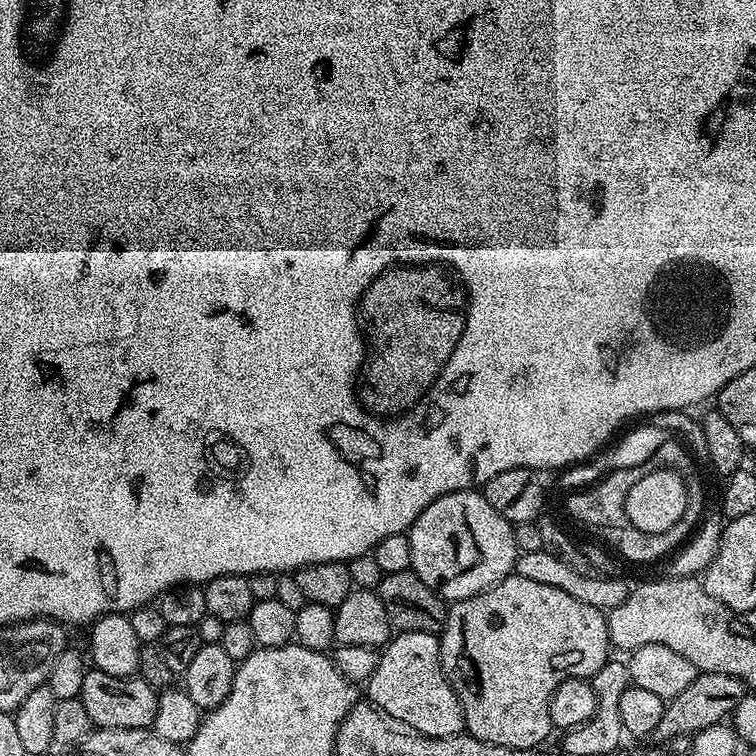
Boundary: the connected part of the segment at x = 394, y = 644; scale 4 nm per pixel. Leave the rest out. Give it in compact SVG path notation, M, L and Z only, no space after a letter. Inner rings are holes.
M401 632L383 645L380 661L366 682L367 699L389 720L421 736L458 736L465 731L464 711L440 661L440 641L430 632Z

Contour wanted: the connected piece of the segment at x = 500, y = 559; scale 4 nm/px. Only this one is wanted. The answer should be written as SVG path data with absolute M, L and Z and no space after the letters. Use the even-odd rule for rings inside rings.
M479 491L447 492L438 498L412 523L407 533L410 542L410 558L412 559L411 571L416 573L430 590L444 597L445 601L455 602L465 600L479 592L485 592L499 580L505 580L513 575L516 567L518 549L516 547L516 529L509 520L502 518L490 502Z

